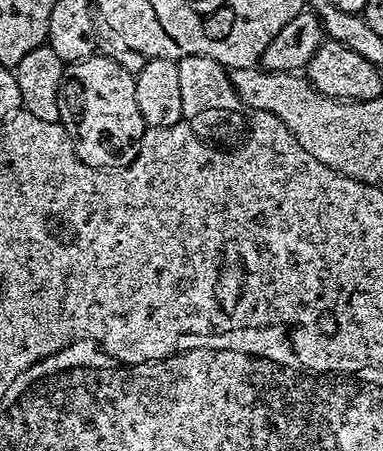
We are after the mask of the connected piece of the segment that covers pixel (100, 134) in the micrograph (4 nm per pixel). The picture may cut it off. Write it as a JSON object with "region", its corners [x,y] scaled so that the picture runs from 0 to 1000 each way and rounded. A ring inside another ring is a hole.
{"region":[[[245,118],[225,131],[209,131],[178,142],[164,157],[178,177],[175,193],[201,202],[201,308],[211,315],[209,333],[225,346],[245,344],[245,355],[274,357],[292,335],[350,315],[371,297],[368,255],[352,233],[350,169],[321,153],[295,131],[277,122]],[[183,175],[183,184],[180,184]],[[232,341],[232,344],[230,344]]]}

